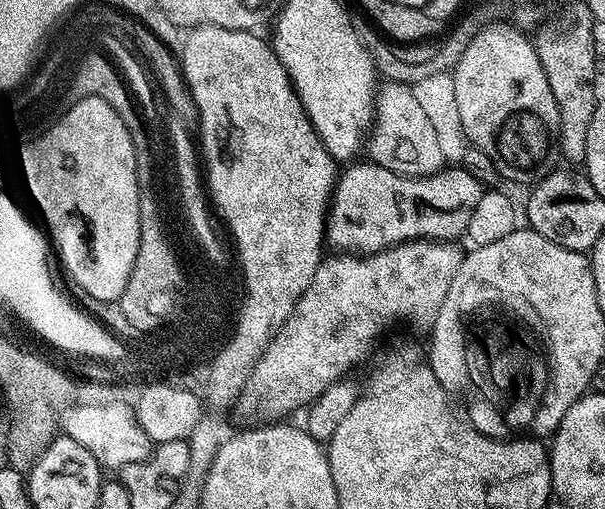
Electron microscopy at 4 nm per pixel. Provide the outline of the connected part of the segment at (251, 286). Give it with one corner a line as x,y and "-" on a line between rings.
198,26
191,31
188,42
182,47
183,78
197,104
198,142
201,147
204,145
202,158
204,156
208,161
206,190
211,205
216,210
220,209
232,233
231,241
234,243
236,258
239,253
240,264
238,258
237,261
243,283
243,297
231,336
211,359
208,376
204,378
204,407
186,439
190,448
186,476
196,478
196,482
203,485
219,448
236,433
236,428
228,420
228,414
230,418
230,411
239,401
254,364
289,318
325,257
328,208
332,205
332,192
336,189
338,177
338,163
321,144
316,129
302,108
302,100
292,87
286,68
282,68
271,45
265,39
263,42
258,35
251,30

